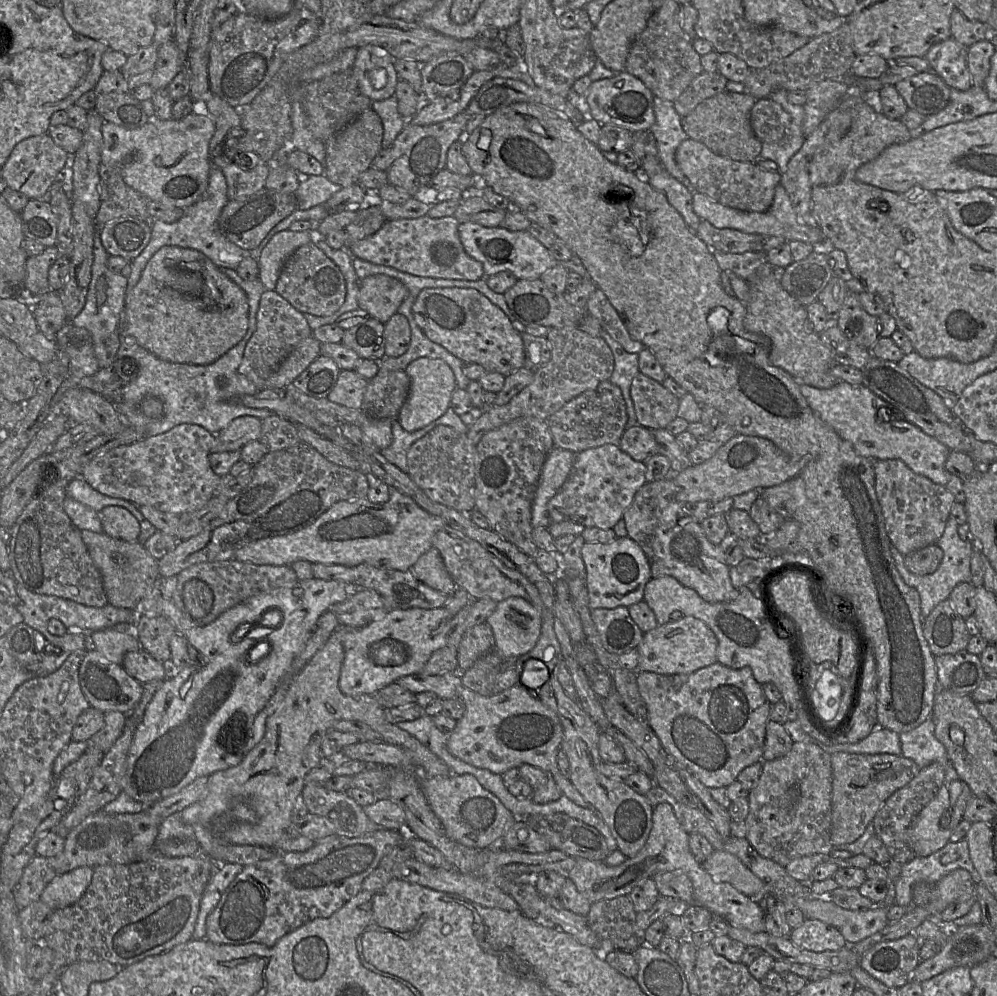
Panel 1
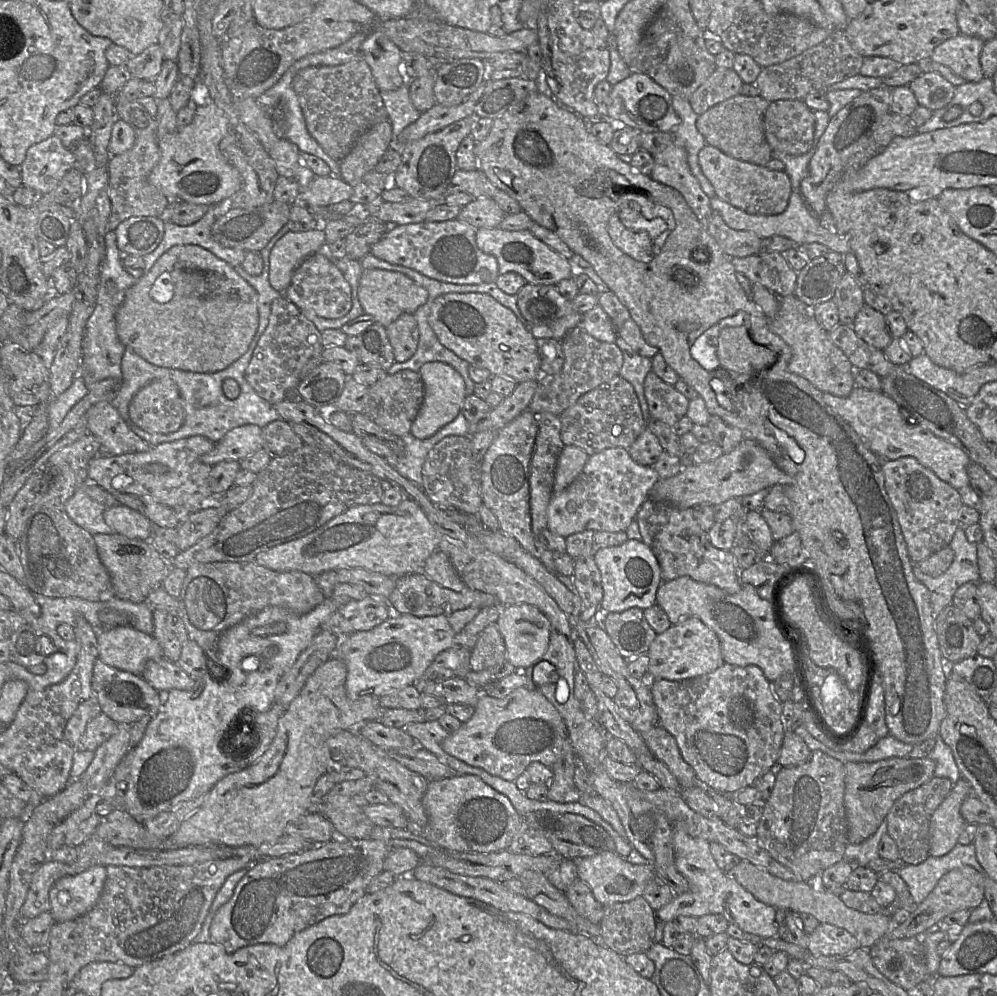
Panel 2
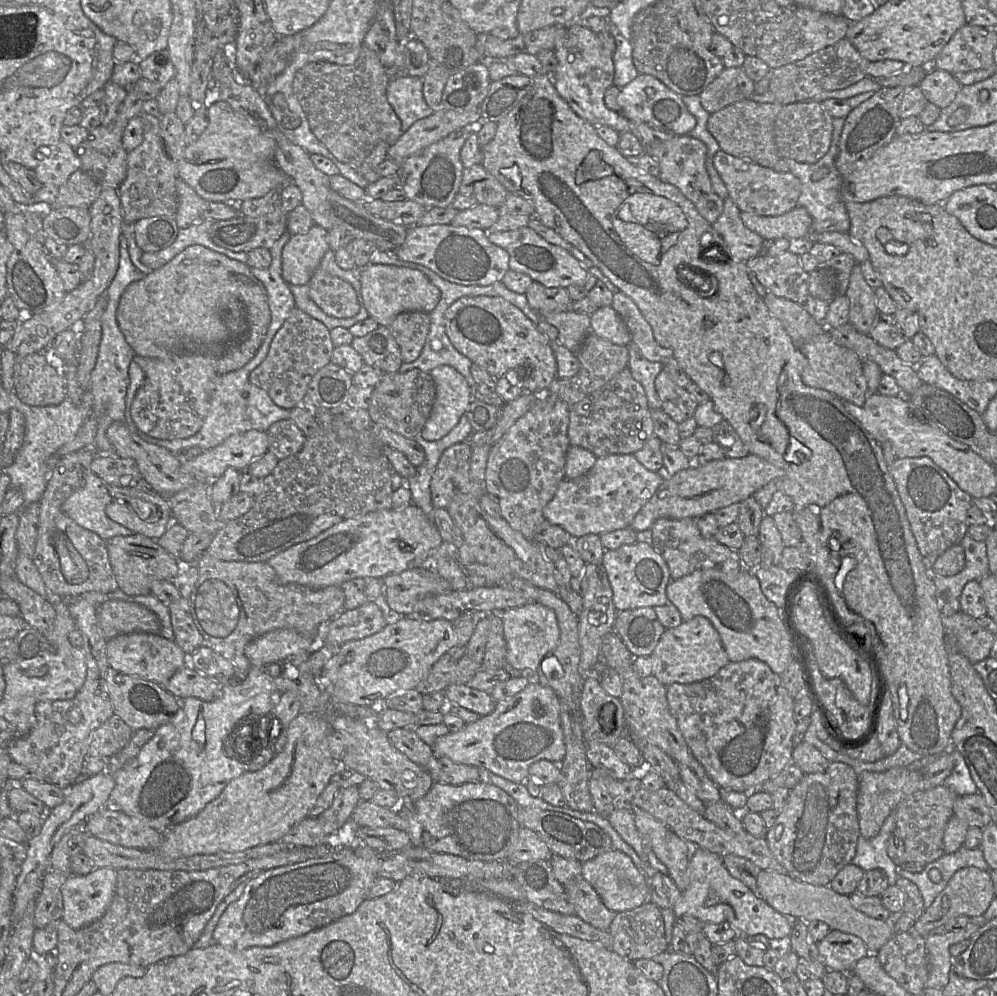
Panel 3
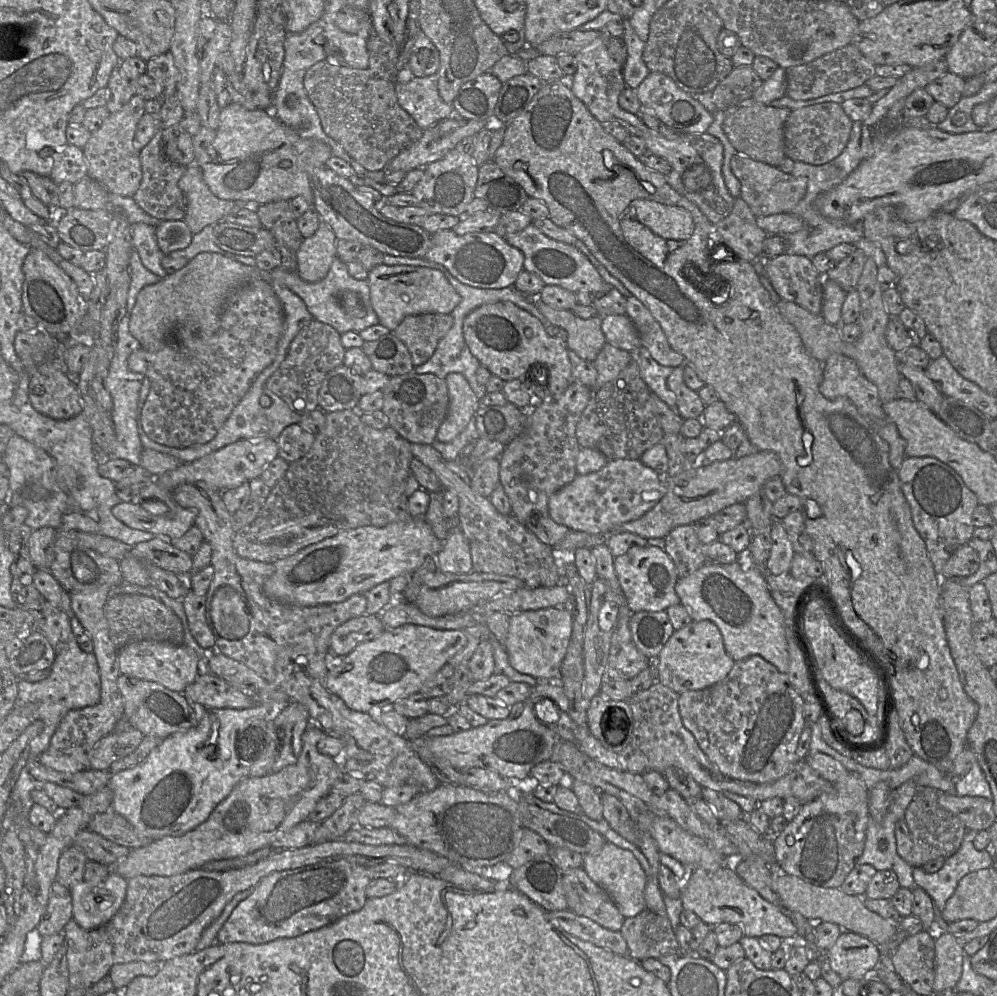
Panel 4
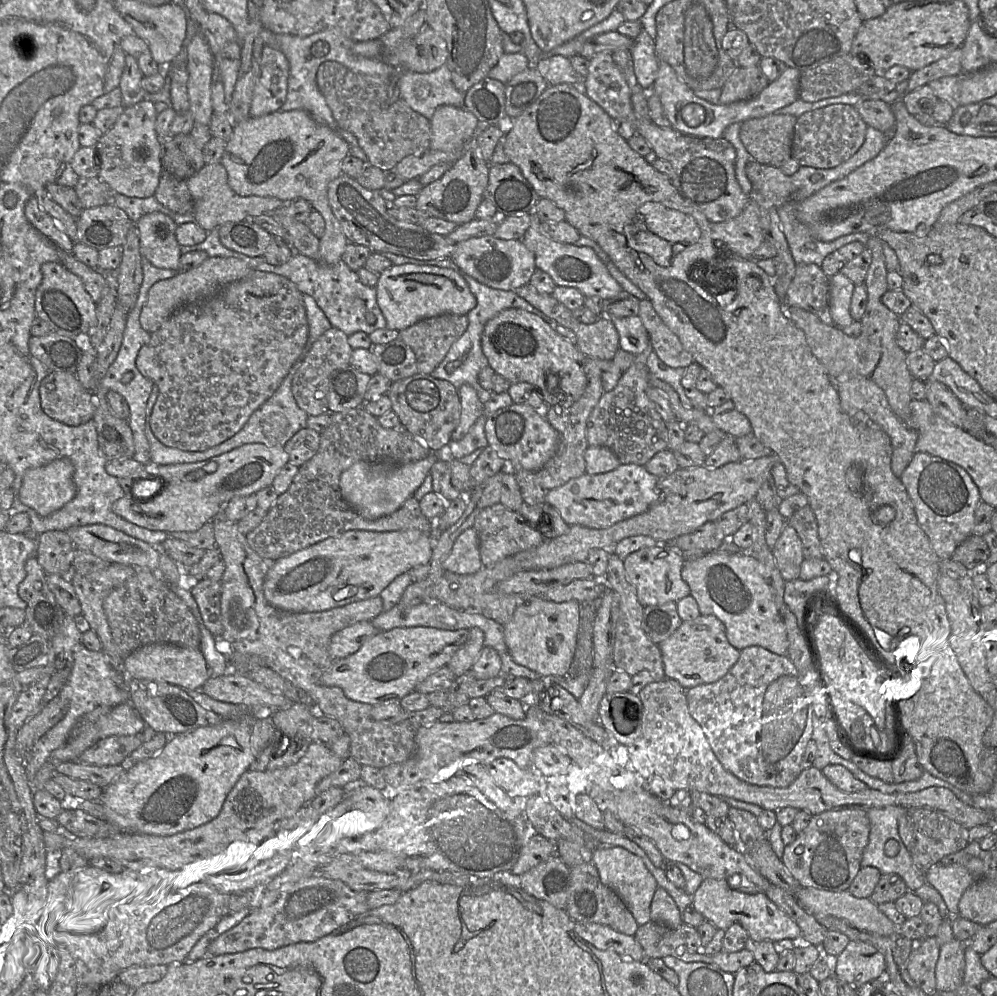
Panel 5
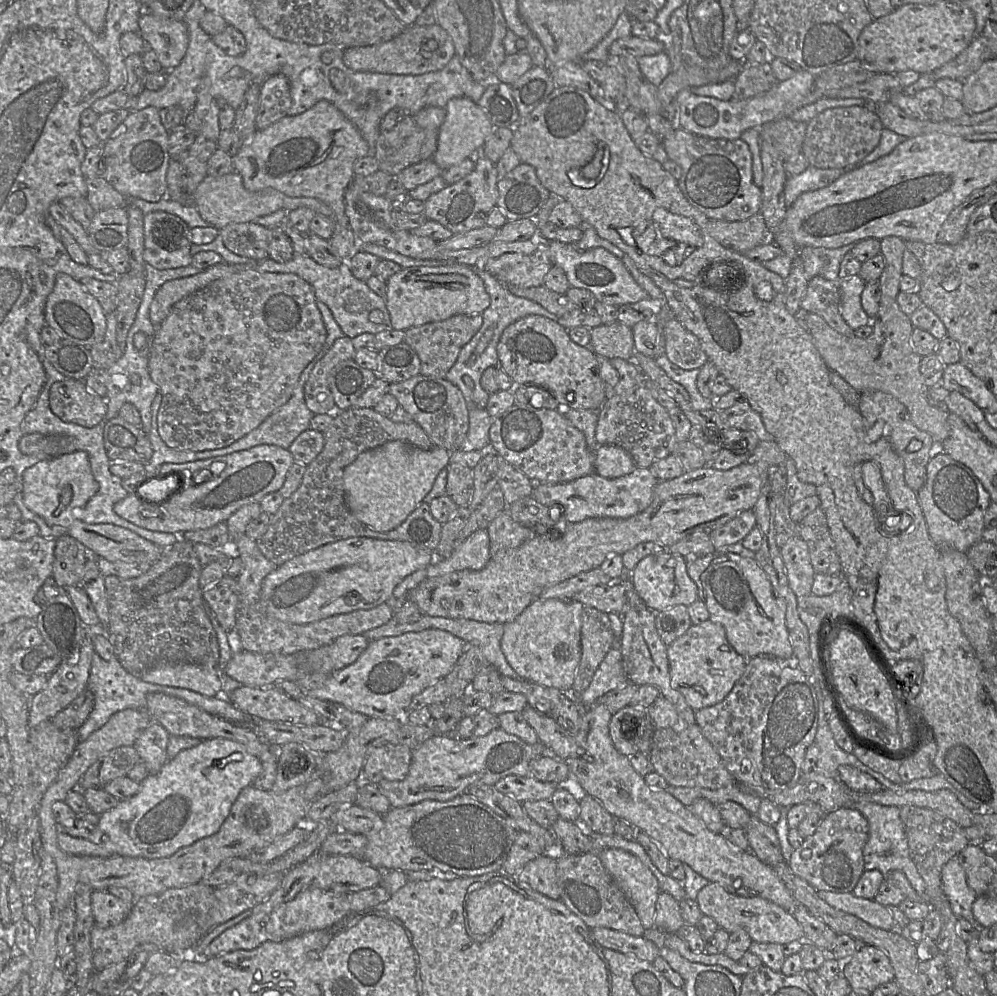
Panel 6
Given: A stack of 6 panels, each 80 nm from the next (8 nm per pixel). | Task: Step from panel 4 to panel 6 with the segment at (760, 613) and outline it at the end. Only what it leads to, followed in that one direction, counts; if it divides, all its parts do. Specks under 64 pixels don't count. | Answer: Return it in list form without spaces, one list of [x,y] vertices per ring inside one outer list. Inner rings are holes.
[[[715,551],[711,554],[687,559],[687,573],[697,585],[699,599],[706,604],[710,619],[724,626],[727,640],[740,655],[745,658],[769,656],[776,659],[794,660],[785,612],[775,597],[767,574],[755,559],[729,551]]]

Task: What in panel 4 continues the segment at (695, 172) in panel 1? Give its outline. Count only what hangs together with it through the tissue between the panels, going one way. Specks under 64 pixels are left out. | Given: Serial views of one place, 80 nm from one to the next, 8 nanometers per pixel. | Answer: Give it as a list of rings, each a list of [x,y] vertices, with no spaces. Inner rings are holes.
[[[736,154],[729,159],[732,173],[740,183],[740,196],[756,217],[791,212],[806,193],[806,179],[785,173],[778,167],[755,161],[748,156]]]

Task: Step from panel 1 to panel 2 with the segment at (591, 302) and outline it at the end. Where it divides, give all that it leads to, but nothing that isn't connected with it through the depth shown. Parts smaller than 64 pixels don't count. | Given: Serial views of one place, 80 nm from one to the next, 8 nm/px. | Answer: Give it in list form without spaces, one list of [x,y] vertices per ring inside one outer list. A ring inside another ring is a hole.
[[[602,291],[598,295],[600,305],[612,320],[618,337],[622,338],[637,354],[653,358],[658,348],[649,344],[639,325],[632,318],[628,308],[612,291]]]

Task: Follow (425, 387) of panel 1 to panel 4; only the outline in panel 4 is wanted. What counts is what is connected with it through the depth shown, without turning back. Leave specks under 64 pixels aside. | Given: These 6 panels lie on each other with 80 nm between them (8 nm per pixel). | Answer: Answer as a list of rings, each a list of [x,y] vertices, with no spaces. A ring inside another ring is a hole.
[[[449,373],[444,380],[448,387],[449,409],[445,420],[437,431],[436,440],[450,442],[474,418],[481,402],[463,375]]]

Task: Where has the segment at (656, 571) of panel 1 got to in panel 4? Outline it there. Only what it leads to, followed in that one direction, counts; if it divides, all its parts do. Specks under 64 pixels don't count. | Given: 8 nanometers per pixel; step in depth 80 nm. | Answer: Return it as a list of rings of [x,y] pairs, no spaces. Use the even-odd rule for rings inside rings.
[[[693,524],[674,528],[663,541],[663,549],[672,559],[679,579],[707,564],[734,563],[740,556],[719,540],[710,544],[700,542]]]

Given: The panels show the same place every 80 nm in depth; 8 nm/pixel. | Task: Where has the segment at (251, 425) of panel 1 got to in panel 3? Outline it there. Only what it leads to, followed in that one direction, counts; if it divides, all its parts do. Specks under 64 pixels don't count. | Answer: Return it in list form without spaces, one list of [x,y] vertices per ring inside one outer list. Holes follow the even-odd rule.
[[[249,430],[234,434],[220,445],[209,450],[204,450],[195,458],[183,461],[182,466],[187,473],[194,475],[197,481],[205,482],[203,480],[204,477],[207,477],[207,479],[217,479],[228,468],[235,468],[239,471],[247,470],[252,460],[261,457],[268,450],[269,441],[267,432]]]

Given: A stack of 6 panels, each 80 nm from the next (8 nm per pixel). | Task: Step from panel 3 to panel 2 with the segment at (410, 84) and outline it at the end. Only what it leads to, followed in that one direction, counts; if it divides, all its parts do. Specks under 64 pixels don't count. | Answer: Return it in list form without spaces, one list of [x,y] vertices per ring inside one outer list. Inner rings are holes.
[[[407,83],[395,90],[381,91],[381,97],[392,126],[394,140],[406,127],[415,122],[422,112],[414,107]]]

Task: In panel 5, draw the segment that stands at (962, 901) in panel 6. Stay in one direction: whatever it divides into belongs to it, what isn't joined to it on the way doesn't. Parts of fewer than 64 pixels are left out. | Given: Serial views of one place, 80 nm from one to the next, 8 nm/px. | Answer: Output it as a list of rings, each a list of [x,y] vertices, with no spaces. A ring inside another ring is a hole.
[[[935,864],[923,875],[926,883],[941,894],[946,903],[948,914],[951,917],[957,917],[962,895],[974,883],[967,868],[959,864],[947,866]]]

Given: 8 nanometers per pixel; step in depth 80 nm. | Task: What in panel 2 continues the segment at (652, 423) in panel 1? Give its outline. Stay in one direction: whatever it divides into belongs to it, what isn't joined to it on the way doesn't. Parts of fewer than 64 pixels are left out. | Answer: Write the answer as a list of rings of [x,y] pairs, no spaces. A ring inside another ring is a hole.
[[[653,371],[645,378],[644,395],[649,420],[659,420],[673,426],[686,416],[690,400]]]

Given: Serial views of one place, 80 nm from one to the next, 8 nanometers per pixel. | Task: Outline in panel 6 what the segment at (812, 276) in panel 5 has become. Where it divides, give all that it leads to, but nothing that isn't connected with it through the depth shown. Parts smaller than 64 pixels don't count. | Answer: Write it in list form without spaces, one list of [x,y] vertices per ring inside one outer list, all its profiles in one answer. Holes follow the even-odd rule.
[[[815,276],[809,280],[806,293],[801,301],[801,310],[804,313],[815,313],[821,316],[833,329],[846,336],[854,336],[851,328],[841,314],[841,292],[838,281],[827,280],[822,276]]]

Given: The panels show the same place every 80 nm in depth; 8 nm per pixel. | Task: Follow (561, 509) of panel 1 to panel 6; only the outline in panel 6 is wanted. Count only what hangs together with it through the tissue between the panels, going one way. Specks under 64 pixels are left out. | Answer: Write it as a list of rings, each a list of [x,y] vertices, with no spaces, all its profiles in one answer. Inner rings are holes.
[[[636,467],[632,473],[618,478],[605,478],[591,473],[565,483],[535,484],[532,496],[540,504],[562,509],[569,524],[589,518],[626,519],[644,511],[650,505],[658,482],[648,468]]]

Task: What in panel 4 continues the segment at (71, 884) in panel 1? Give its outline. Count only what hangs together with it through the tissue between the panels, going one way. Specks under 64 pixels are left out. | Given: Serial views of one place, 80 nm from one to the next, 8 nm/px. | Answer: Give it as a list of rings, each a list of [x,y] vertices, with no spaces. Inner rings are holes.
[[[109,871],[101,882],[91,882],[83,877],[69,888],[72,905],[73,920],[83,929],[90,930],[108,923],[123,904],[127,892],[127,879],[118,873]]]

